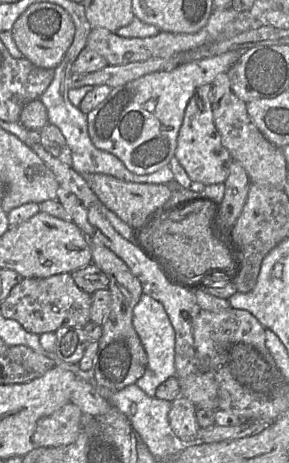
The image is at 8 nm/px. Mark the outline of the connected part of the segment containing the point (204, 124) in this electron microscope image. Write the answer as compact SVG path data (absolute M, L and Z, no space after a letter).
M212 84L198 87L188 102L179 130L175 158L194 182L204 185L225 183L232 157L221 142L221 135L215 126L212 113Z

